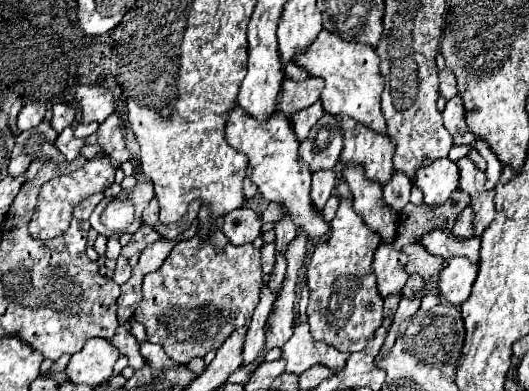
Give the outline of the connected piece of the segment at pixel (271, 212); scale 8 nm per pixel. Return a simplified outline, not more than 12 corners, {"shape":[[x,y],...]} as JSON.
{"shape":[[271,202],[261,214],[263,222],[279,222],[289,210]]}

